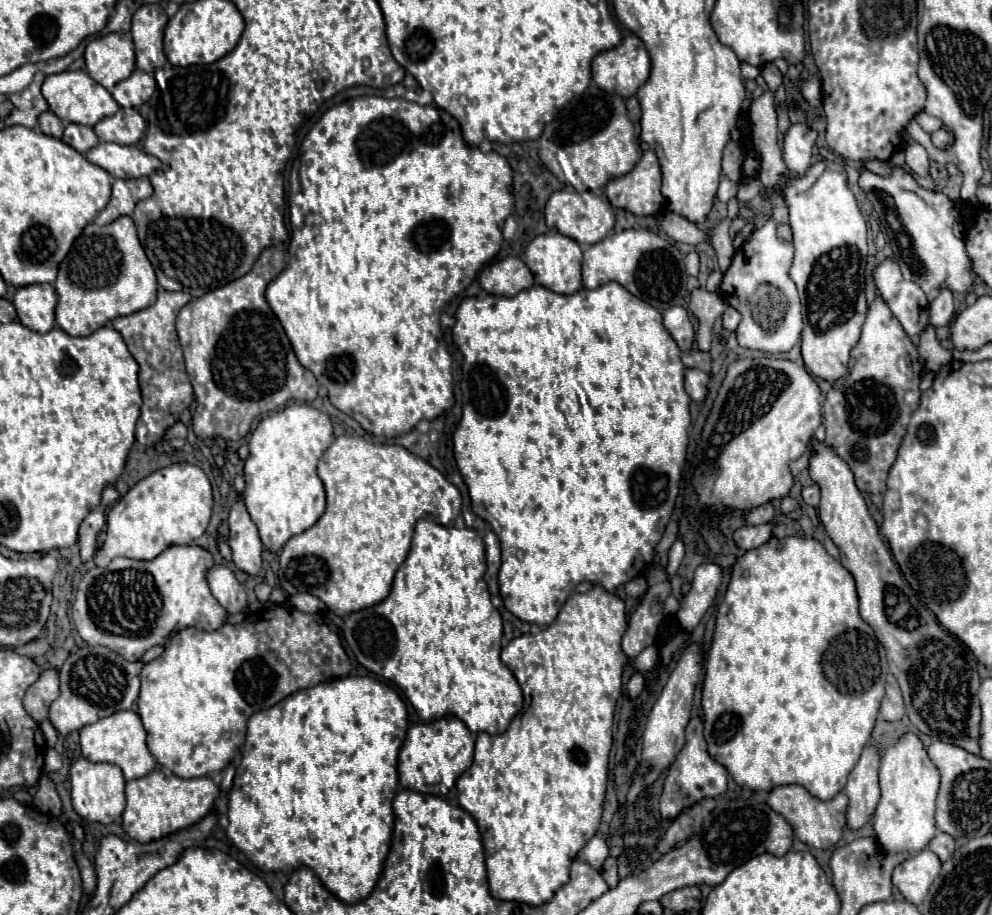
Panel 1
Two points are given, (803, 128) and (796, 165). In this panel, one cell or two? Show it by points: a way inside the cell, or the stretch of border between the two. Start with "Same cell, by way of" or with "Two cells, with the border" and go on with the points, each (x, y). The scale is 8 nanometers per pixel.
Same cell, by way of (792, 150)

